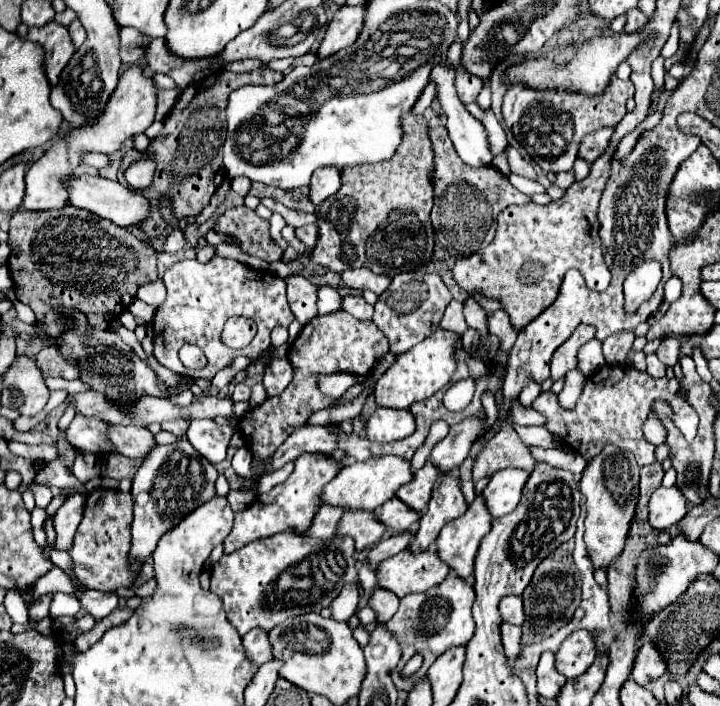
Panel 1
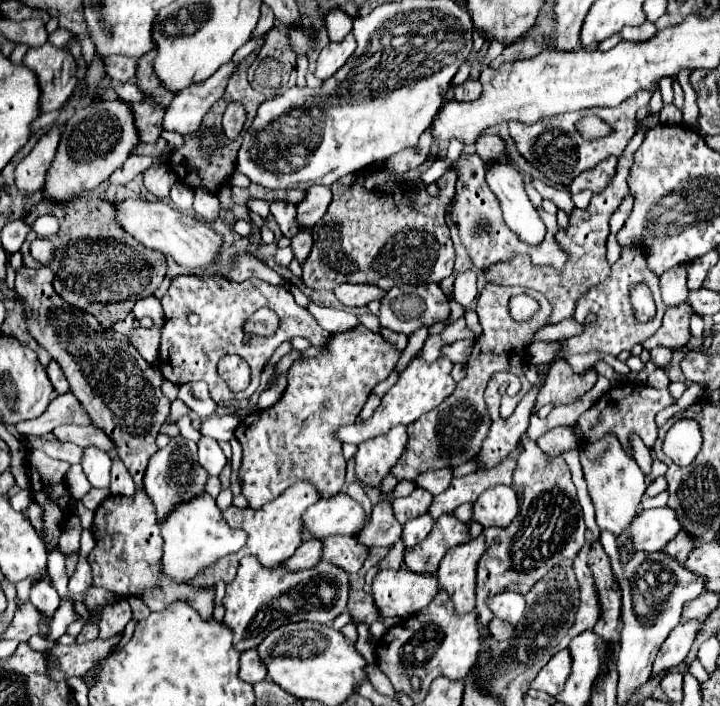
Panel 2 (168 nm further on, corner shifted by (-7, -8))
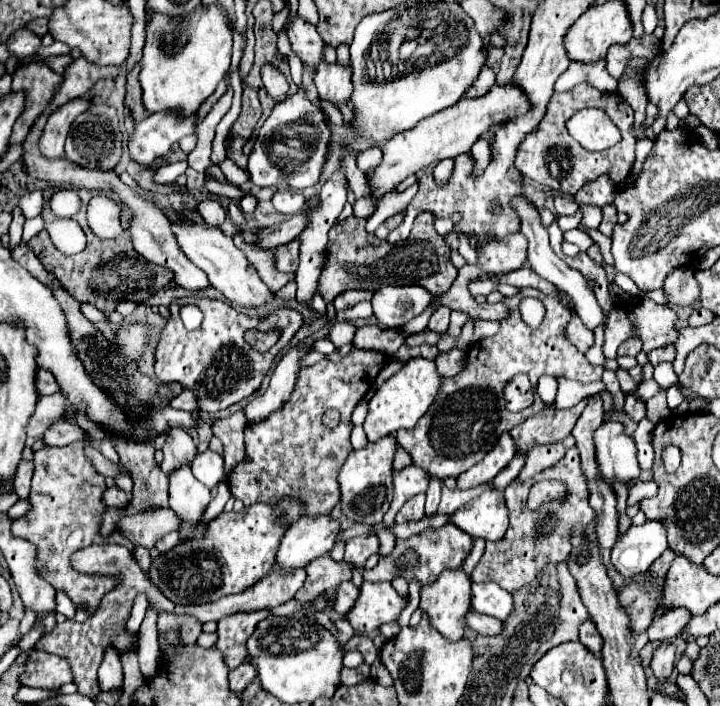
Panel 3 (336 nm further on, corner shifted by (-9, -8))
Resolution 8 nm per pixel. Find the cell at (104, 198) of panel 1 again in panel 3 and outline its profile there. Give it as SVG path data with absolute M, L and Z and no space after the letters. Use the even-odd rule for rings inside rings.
M183 221L183 225L173 223L173 233L177 235L177 243L181 245L183 253L199 269L203 269L207 273L209 283L217 291L221 291L229 301L253 309L253 307L261 307L261 305L265 305L265 303L269 303L273 299L273 291L261 281L255 267L247 261L245 253L239 247L235 247L233 239L223 235L219 229L201 227L201 225L195 225L193 221Z

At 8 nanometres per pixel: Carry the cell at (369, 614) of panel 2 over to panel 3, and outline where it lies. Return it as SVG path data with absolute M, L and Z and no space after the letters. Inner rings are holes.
M351 581L339 583L339 587L337 587L337 591L335 591L335 599L333 599L333 609L335 609L335 613L337 613L339 617L343 617L343 615L349 611L349 607L353 607L357 595L359 595L359 589L357 589Z

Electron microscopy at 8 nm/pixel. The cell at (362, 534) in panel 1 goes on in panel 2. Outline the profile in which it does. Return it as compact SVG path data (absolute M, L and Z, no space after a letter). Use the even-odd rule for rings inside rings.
M331 535L323 541L323 559L339 563L349 573L357 573L369 555L369 547L359 543L357 535Z

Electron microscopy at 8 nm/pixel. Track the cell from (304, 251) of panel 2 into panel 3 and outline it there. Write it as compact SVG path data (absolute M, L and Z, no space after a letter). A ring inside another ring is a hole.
M299 239L275 248L273 253L276 259L277 269L279 271L285 271L285 273L295 273L297 271L297 265L299 265L299 250Z

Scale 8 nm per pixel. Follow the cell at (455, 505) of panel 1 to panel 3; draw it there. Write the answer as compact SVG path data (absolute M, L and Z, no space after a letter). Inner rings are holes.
M443 525L439 529L427 529L409 539L397 539L391 555L381 557L377 567L373 567L371 571L363 571L363 577L365 579L387 577L389 581L393 577L403 577L407 581L419 581L421 585L431 585L437 581L437 577L445 569L459 569L463 565L463 561L467 559L471 547L473 547L473 539L469 535L457 531L457 527L453 527L453 525ZM409 549L413 549L417 555L405 555L405 551L409 551Z

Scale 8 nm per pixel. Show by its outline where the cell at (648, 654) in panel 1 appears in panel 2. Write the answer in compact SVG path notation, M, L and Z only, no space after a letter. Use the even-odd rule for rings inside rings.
M687 621L685 625L677 625L669 637L663 641L655 663L653 663L653 675L657 677L663 671L671 671L675 669L679 663L683 663L683 659L687 657L697 633L701 631L703 623L701 621Z

